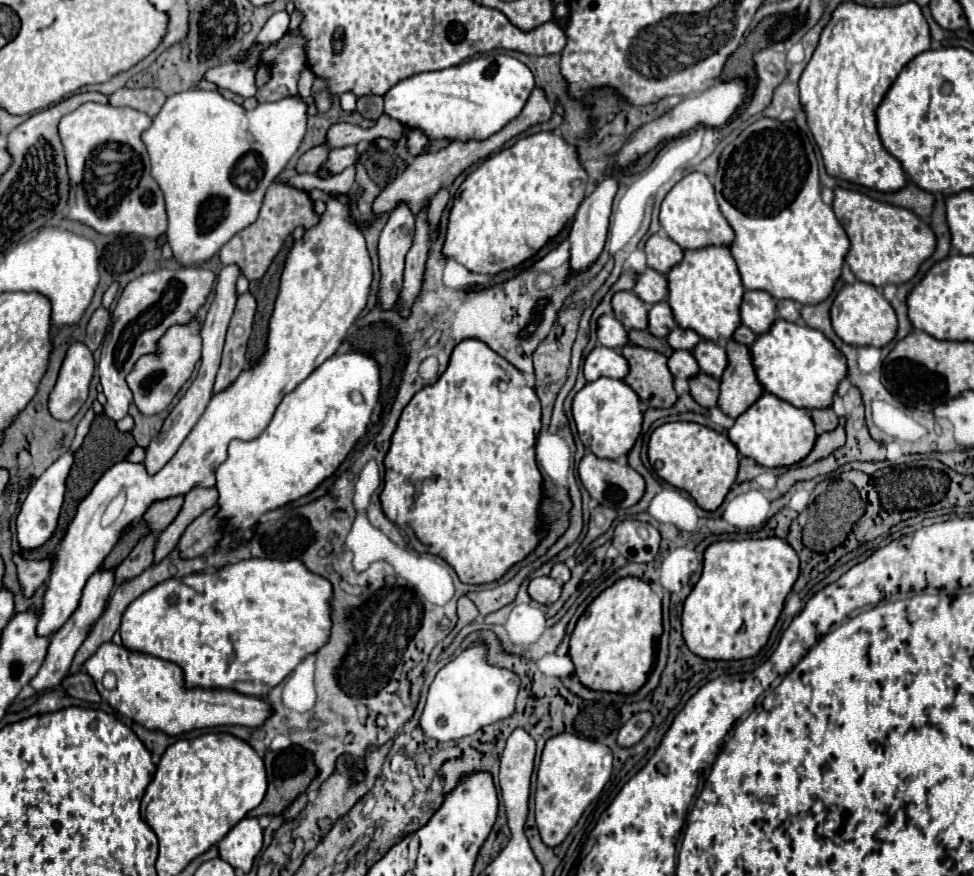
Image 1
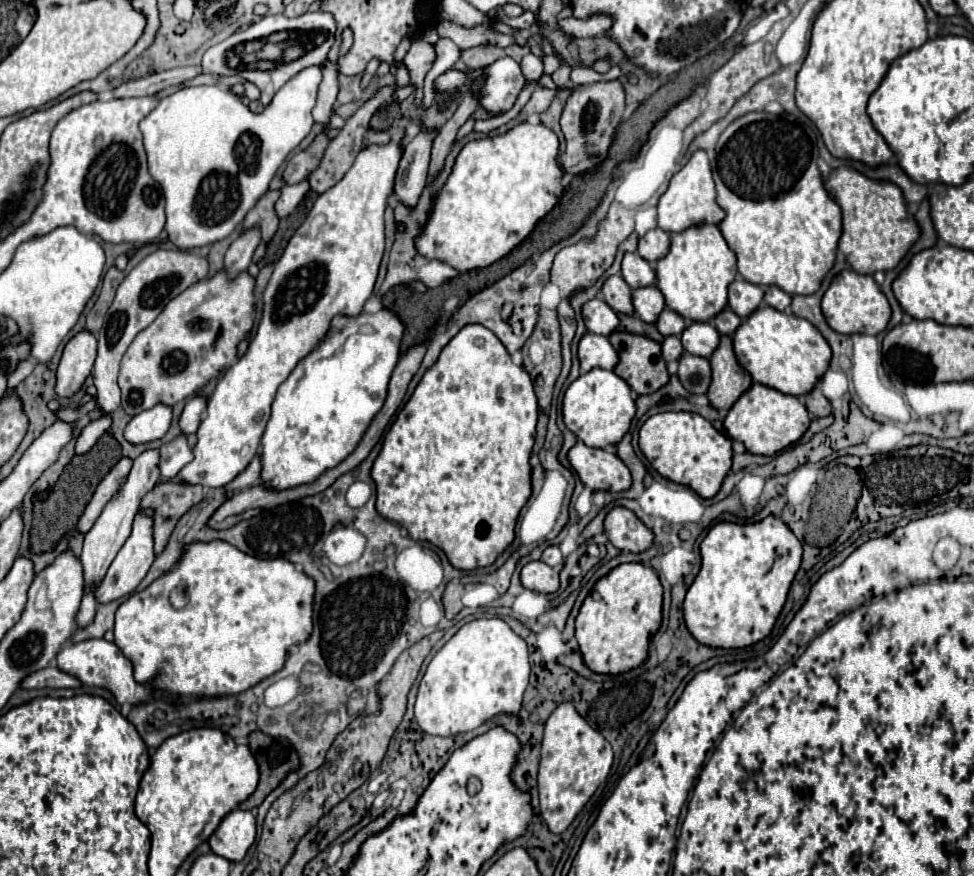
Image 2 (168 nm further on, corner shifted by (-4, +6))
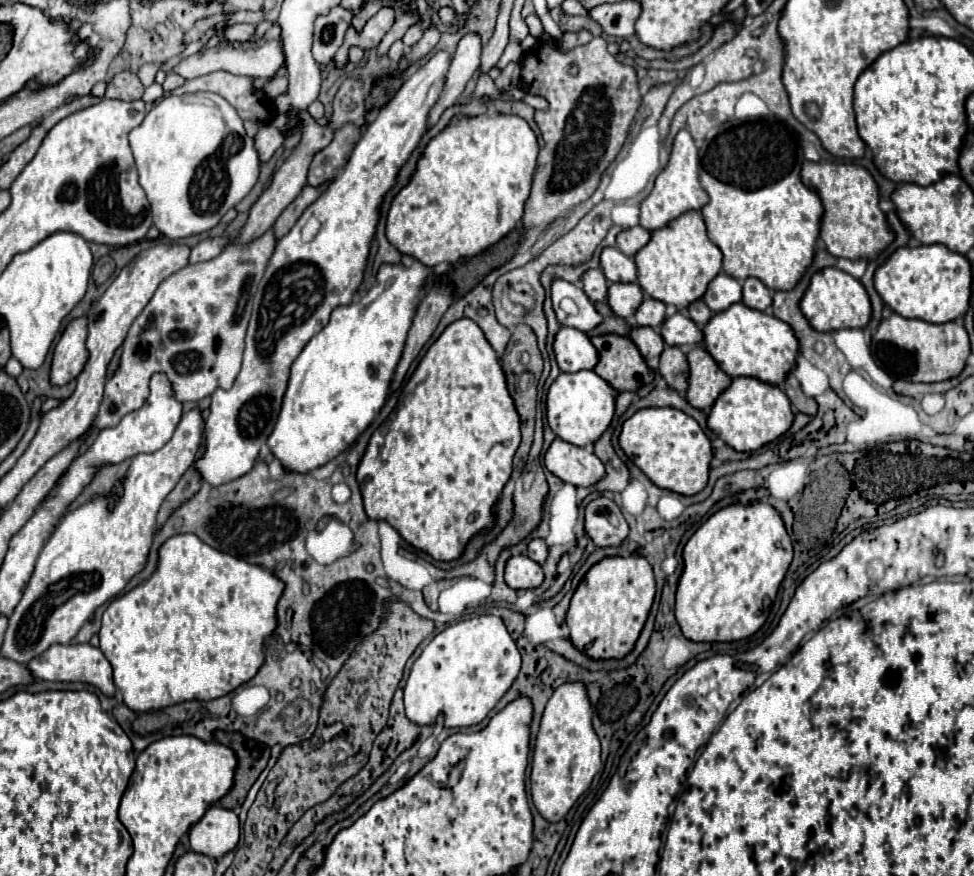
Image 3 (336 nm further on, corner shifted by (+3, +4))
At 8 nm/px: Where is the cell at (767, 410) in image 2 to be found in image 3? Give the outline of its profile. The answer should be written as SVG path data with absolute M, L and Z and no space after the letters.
M749 376L733 378L731 386L723 390L719 398L713 402L707 418L707 428L739 452L751 452L767 442L773 442L783 432L787 432L791 424L793 412L785 392L775 384L767 384Z

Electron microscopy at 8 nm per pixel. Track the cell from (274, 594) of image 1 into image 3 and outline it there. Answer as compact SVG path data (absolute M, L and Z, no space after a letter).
M179 534L179 536L171 536L159 548L157 568L149 580L151 582L143 582L135 586L131 592L125 592L123 596L117 596L115 600L111 600L111 604L103 612L103 624L99 630L99 642L101 642L99 648L113 668L115 688L123 694L123 702L127 708L131 708L133 712L149 712L149 710L159 710L185 700L213 700L233 692L241 684L249 682L251 676L255 676L255 672L259 670L259 664L263 664L263 638L267 638L271 634L271 628L275 628L275 602L279 600L279 592L283 592L283 584L279 584L279 578L273 572L263 570L255 564L247 564L239 558L233 558L231 554L219 552L203 544L195 534Z

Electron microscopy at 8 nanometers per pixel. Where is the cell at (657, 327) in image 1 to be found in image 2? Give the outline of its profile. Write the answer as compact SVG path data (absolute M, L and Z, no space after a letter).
M656 286L634 290L634 310L644 322L654 324L664 308L666 308L666 302L662 298L662 292Z

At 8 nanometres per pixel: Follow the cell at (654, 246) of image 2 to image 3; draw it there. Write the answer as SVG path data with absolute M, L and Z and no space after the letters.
M633 226L633 228L623 230L623 232L617 234L617 244L615 244L615 246L617 246L625 256L633 258L635 252L639 252L639 248L643 248L643 246L649 242L649 238L651 238L651 232L649 232L649 230L641 228L641 226Z

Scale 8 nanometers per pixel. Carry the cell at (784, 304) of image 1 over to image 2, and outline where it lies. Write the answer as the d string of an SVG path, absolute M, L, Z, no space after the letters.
M768 286L764 290L764 304L768 304L770 308L776 308L776 310L784 312L790 306L790 302L792 302L792 296L786 294L784 290L776 288L776 286Z

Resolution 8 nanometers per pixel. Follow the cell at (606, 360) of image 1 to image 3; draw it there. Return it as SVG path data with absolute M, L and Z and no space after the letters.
M561 326L555 334L553 352L561 372L591 370L599 360L595 346L589 342L587 334L569 326Z

